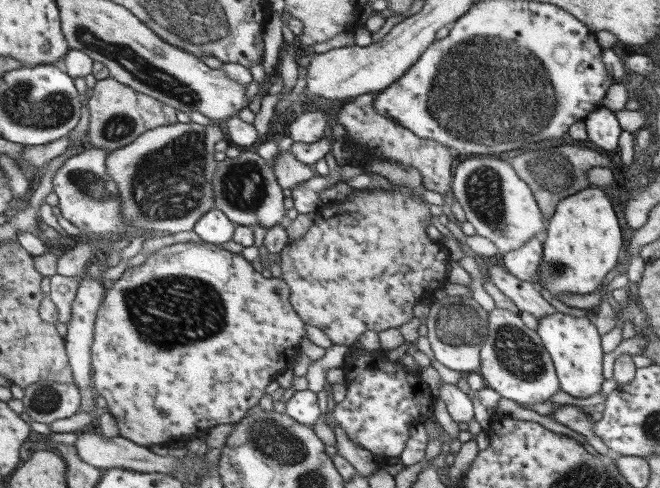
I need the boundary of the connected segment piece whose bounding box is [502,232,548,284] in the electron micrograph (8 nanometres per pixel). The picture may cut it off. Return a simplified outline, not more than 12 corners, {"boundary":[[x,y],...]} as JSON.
{"boundary":[[547,232],[503,255],[517,278],[537,284]]}

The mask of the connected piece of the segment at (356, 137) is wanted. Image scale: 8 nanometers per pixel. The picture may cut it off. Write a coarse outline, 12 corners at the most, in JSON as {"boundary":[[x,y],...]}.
{"boundary":[[371,92],[343,103],[346,144],[453,189],[451,150],[379,113]]}

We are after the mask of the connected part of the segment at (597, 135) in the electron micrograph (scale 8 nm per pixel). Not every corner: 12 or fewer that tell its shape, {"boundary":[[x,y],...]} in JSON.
{"boundary":[[601,106],[585,122],[587,138],[608,151],[622,130]]}

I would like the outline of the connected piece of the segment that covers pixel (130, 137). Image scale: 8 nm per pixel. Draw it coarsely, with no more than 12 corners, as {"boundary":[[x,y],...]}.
{"boundary":[[112,76],[88,101],[87,137],[111,152],[179,123],[177,109]]}

